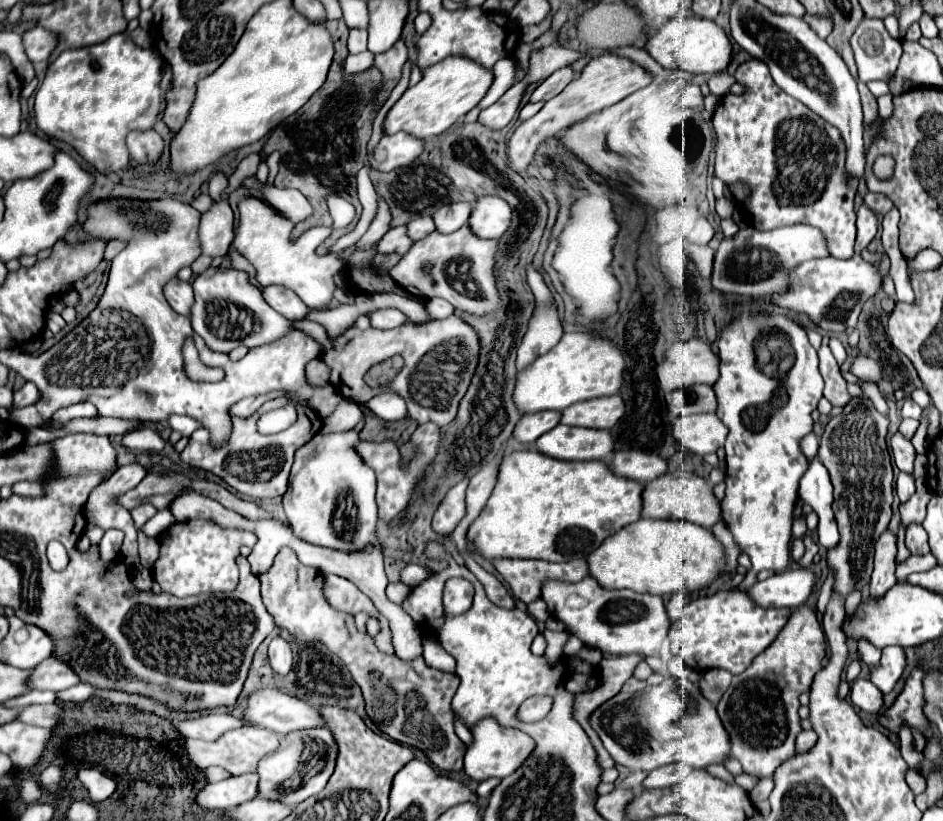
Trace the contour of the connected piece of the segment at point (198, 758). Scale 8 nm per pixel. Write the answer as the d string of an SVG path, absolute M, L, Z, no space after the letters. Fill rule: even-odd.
M242 725L240 729L232 729L232 731L226 731L220 739L208 743L208 741L194 741L194 739L186 739L186 753L190 757L190 761L194 765L198 765L200 769L206 769L206 767L212 767L212 765L218 765L222 769L226 769L230 775L244 775L244 773L252 773L256 771L256 765L258 761L276 751L280 745L280 737L272 731L266 731L266 729L260 729L260 727L250 727L250 725Z

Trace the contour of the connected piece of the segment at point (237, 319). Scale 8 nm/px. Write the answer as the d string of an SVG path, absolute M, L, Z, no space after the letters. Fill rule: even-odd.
M210 267L192 283L196 303L192 307L192 327L212 351L230 353L238 345L258 347L270 343L290 331L290 321L270 311L258 287L254 287L244 271Z

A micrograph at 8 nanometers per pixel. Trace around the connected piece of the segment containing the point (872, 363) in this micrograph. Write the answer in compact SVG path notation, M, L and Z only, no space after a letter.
M858 355L852 369L850 369L850 373L854 373L860 379L866 379L866 381L880 383L884 379L884 365L882 365L882 361Z

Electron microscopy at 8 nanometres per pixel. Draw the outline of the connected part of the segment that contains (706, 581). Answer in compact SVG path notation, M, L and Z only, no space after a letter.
M638 519L622 527L622 531L604 539L604 543L596 551L592 551L592 555L586 561L590 563L590 575L598 579L598 583L606 589L634 589L638 593L652 593L662 597L670 597L674 593L692 595L694 591L706 589L710 583L714 583L720 575L726 573L724 545L714 537L710 529L704 529L688 521Z

